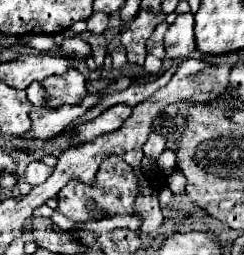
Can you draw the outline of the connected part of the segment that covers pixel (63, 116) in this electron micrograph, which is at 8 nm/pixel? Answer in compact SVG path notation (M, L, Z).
M93 93L93 95L87 95L83 99L81 105L77 107L59 107L57 111L49 111L47 107L37 107L33 105L31 111L29 111L29 117L31 117L31 129L23 135L19 135L19 139L47 139L47 137L53 137L55 133L63 131L71 121L79 119L91 105L95 105L103 95L99 93Z

